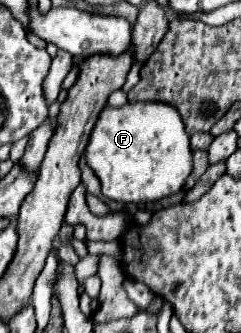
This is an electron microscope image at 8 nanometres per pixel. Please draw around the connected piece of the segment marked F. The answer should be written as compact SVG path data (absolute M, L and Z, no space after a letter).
M155 101L133 103L133 105L127 103L119 109L105 105L105 109L99 113L99 119L85 147L85 161L99 177L101 193L107 199L119 203L151 203L169 197L173 193L179 193L193 167L191 155L193 153L189 147L189 135L185 133L185 125L177 115L177 109L167 103L155 103Z

